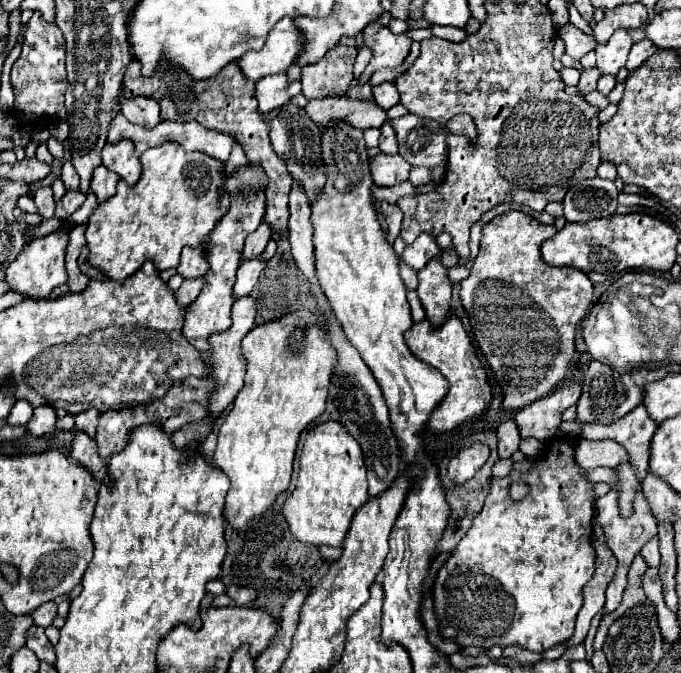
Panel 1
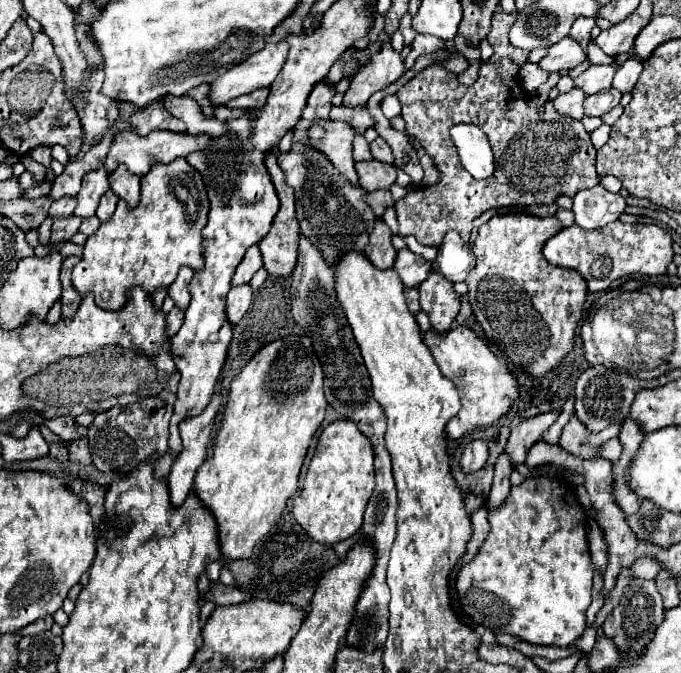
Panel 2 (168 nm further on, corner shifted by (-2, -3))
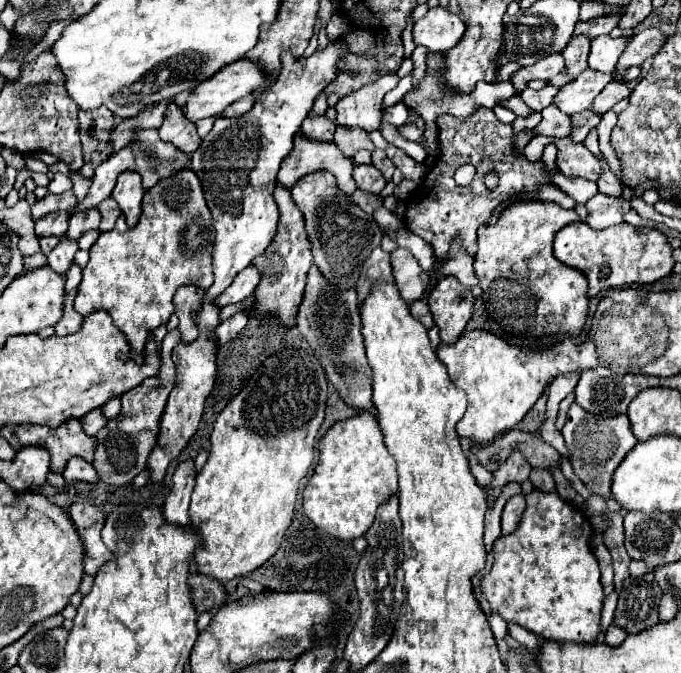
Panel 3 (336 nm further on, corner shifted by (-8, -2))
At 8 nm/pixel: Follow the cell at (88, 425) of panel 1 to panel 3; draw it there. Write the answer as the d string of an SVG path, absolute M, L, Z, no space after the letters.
M74 456L74 458L68 460L66 470L64 470L64 478L66 478L66 482L74 482L74 480L98 482L98 474L96 474L94 466L80 456Z

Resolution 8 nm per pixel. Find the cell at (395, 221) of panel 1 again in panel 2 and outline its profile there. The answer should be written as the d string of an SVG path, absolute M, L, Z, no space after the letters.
M376 221L374 231L370 233L370 243L364 247L364 255L372 261L374 267L378 269L388 269L394 265L396 259L396 249L392 247L392 231L384 221Z

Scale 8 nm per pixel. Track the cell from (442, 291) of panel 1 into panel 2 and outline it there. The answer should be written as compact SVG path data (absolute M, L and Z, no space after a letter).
M432 271L428 279L418 287L418 291L422 311L428 313L432 329L438 333L450 331L460 311L460 297L454 291L452 283L442 273Z

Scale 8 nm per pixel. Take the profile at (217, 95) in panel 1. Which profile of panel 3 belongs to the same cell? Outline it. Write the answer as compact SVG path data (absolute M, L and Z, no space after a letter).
M276 184L274 200L280 208L278 234L270 242L270 246L264 250L264 254L258 256L258 260L254 260L254 266L258 266L262 280L260 280L258 288L254 290L254 296L256 296L254 310L248 314L250 316L276 314L284 324L294 326L298 304L302 302L306 274L308 274L308 268L312 264L312 252L310 252L310 240L306 236L306 230L302 224L302 212L298 212L298 206L294 204L290 190L286 190L282 184Z

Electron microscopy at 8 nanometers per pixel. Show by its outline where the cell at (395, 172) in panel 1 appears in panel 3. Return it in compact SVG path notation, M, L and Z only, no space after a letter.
M354 164L354 180L360 190L380 194L386 186L386 178L374 164Z

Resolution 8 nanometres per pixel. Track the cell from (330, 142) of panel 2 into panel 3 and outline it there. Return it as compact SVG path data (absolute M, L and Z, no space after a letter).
M302 132L296 134L294 148L280 166L278 182L282 182L282 186L286 186L286 188L292 188L294 180L298 180L298 176L304 176L306 172L316 172L322 168L328 168L330 172L334 172L342 192L350 194L358 188L352 178L354 164L350 158L346 158L342 154L338 144L334 140L332 142L312 140L308 136L302 136Z

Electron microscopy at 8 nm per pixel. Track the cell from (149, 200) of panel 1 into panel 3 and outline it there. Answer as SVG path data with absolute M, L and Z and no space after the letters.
M190 168L178 170L174 176L162 178L156 186L152 186L152 188L144 194L144 202L142 202L142 216L140 216L140 220L138 220L138 224L136 224L134 228L128 228L128 226L126 226L124 216L120 216L120 218L118 218L118 222L116 222L116 226L114 226L114 230L110 230L110 232L102 232L102 234L100 234L100 238L96 240L96 244L90 248L90 260L88 260L88 264L86 264L86 266L84 266L84 270L82 270L82 282L80 282L80 288L78 288L78 294L76 294L76 300L74 300L74 308L76 308L82 316L90 314L92 310L106 310L106 312L114 318L114 322L118 324L118 328L126 334L126 338L130 340L130 344L132 344L132 354L142 356L142 344L144 344L144 340L146 340L148 332L150 332L150 330L154 330L154 328L158 328L160 324L166 324L166 322L168 322L168 318L172 316L172 312L174 312L172 298L174 298L176 290L178 290L182 284L190 284L190 282L192 282L192 284L196 284L198 288L208 288L208 286L212 284L210 244L214 244L214 228L210 228L210 224L212 224L212 214L210 214L210 210L208 210L208 206L206 206L204 192L202 192L202 184L200 184L198 176L196 176Z

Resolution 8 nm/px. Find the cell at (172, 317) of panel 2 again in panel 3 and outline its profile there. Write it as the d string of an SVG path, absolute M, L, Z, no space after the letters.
M178 328L170 330L160 344L160 356L162 356L160 374L154 376L154 378L146 378L138 388L126 392L122 396L120 414L116 418L108 420L108 424L96 434L98 446L96 446L96 452L94 452L92 466L96 468L100 480L104 480L112 486L130 484L134 480L134 476L140 474L146 468L148 456L158 442L158 428L160 428L162 412L166 410L168 396L170 396L174 382L176 382L176 366L172 362L172 348L176 344L180 344Z

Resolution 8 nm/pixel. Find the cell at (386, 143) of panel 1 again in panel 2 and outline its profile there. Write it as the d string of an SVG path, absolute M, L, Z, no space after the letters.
M376 137L376 139L370 143L370 151L372 151L372 159L376 159L376 161L388 163L388 165L394 161L390 147L388 147L380 137Z

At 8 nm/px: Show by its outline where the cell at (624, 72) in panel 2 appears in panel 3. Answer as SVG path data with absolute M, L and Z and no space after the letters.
M612 80L612 82L604 88L604 92L594 100L592 110L604 114L604 112L610 110L616 102L620 102L622 98L628 98L630 94L632 94L632 90L630 90L630 84L628 84L628 82L616 82L616 80Z

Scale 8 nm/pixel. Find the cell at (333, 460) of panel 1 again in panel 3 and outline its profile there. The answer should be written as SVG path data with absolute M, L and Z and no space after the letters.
M358 414L336 422L318 442L320 460L304 490L304 512L324 532L338 540L354 540L372 526L378 506L398 490L396 460L384 446L378 420Z

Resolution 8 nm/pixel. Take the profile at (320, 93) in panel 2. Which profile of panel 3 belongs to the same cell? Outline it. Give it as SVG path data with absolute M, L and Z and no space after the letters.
M326 114L322 116L308 116L302 124L302 134L310 136L310 138L318 138L318 140L332 140L334 136L334 130L336 130L336 124L332 120L326 118Z

